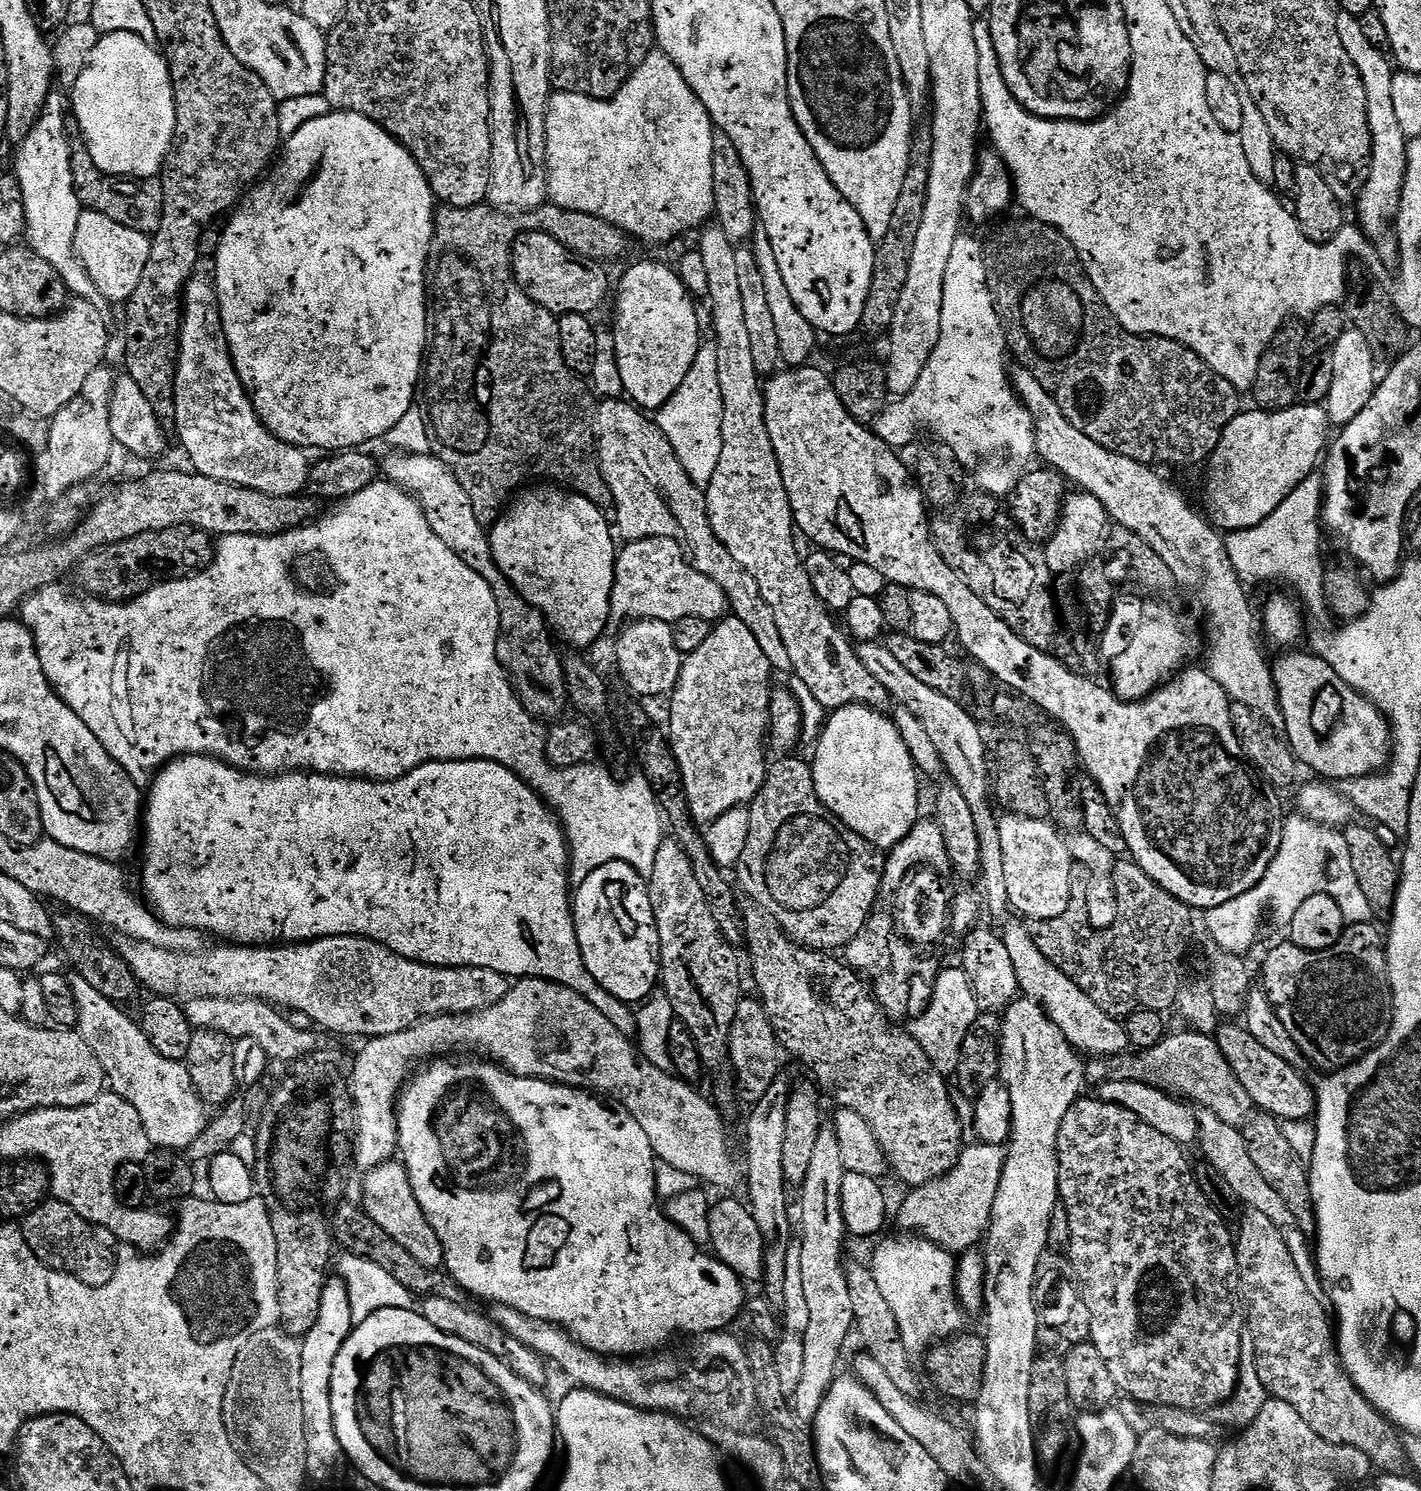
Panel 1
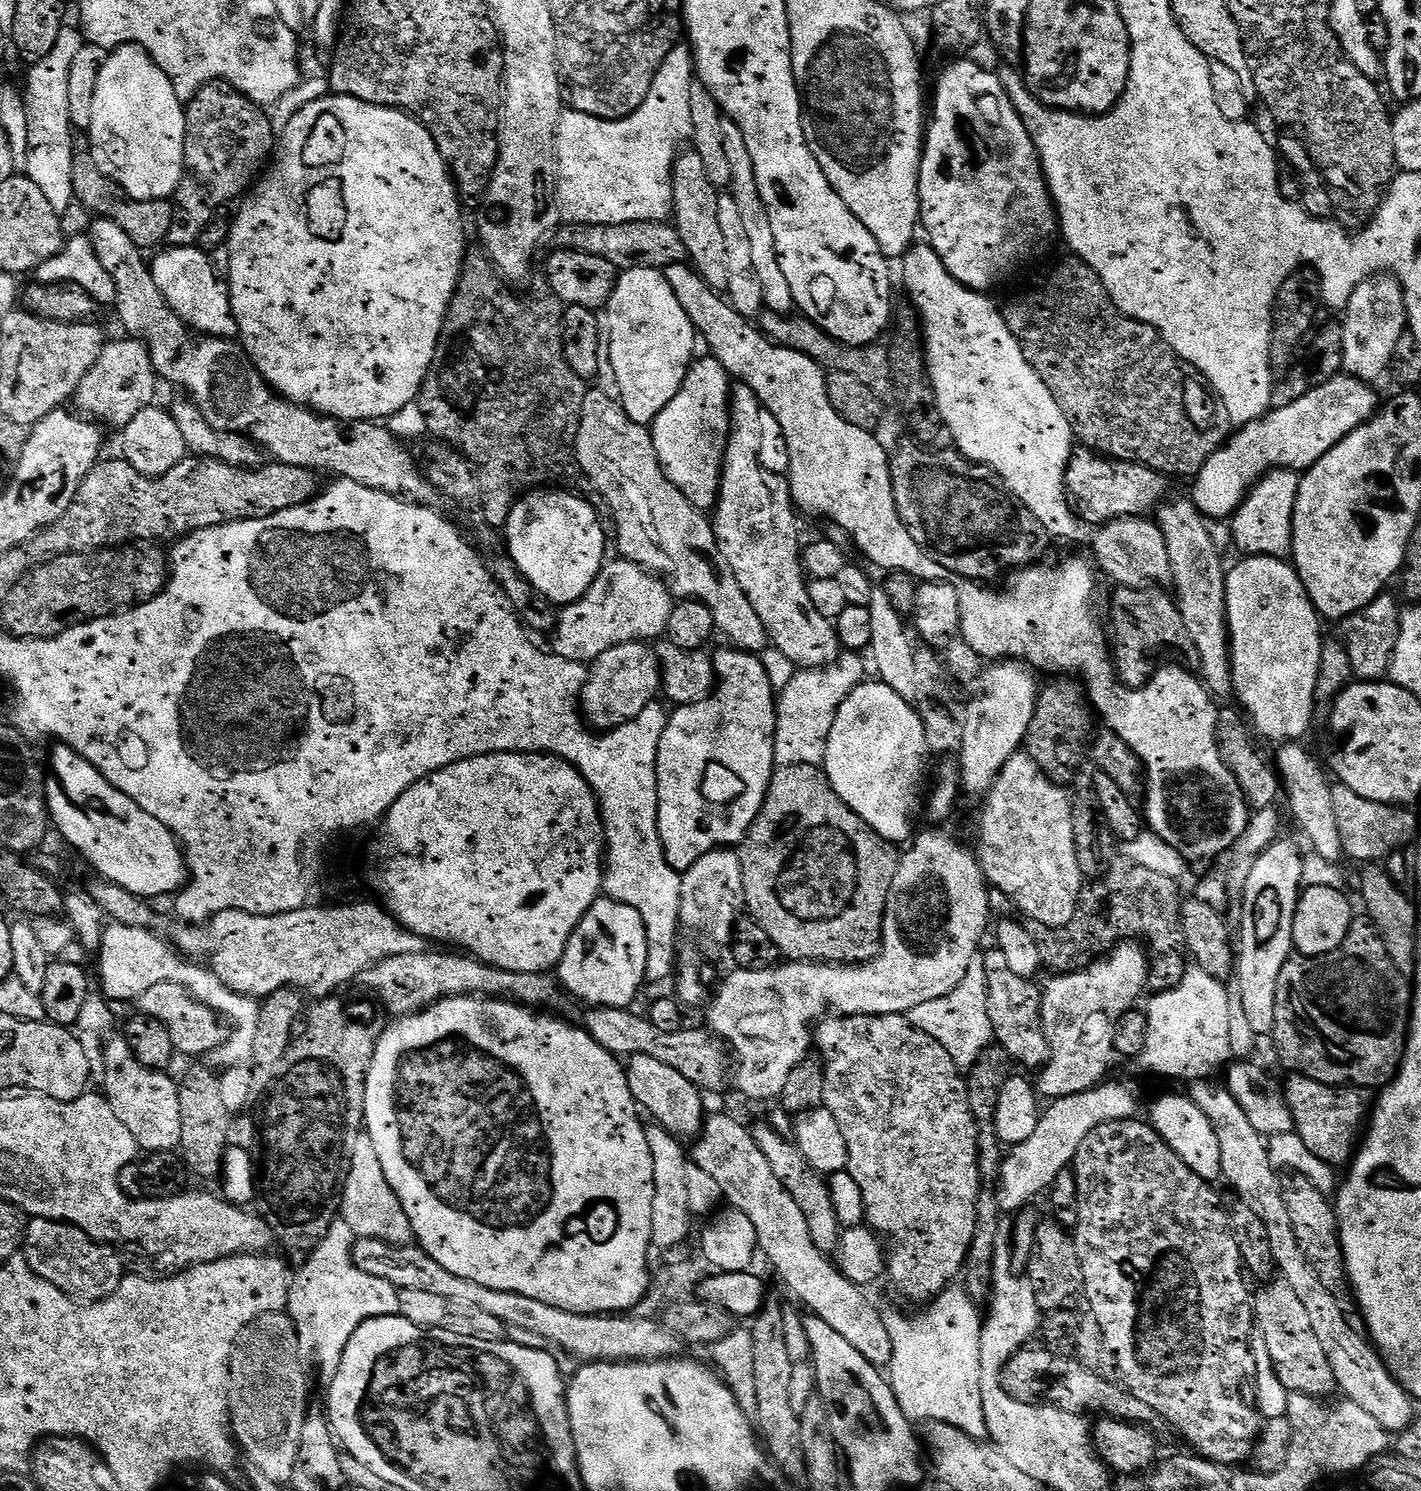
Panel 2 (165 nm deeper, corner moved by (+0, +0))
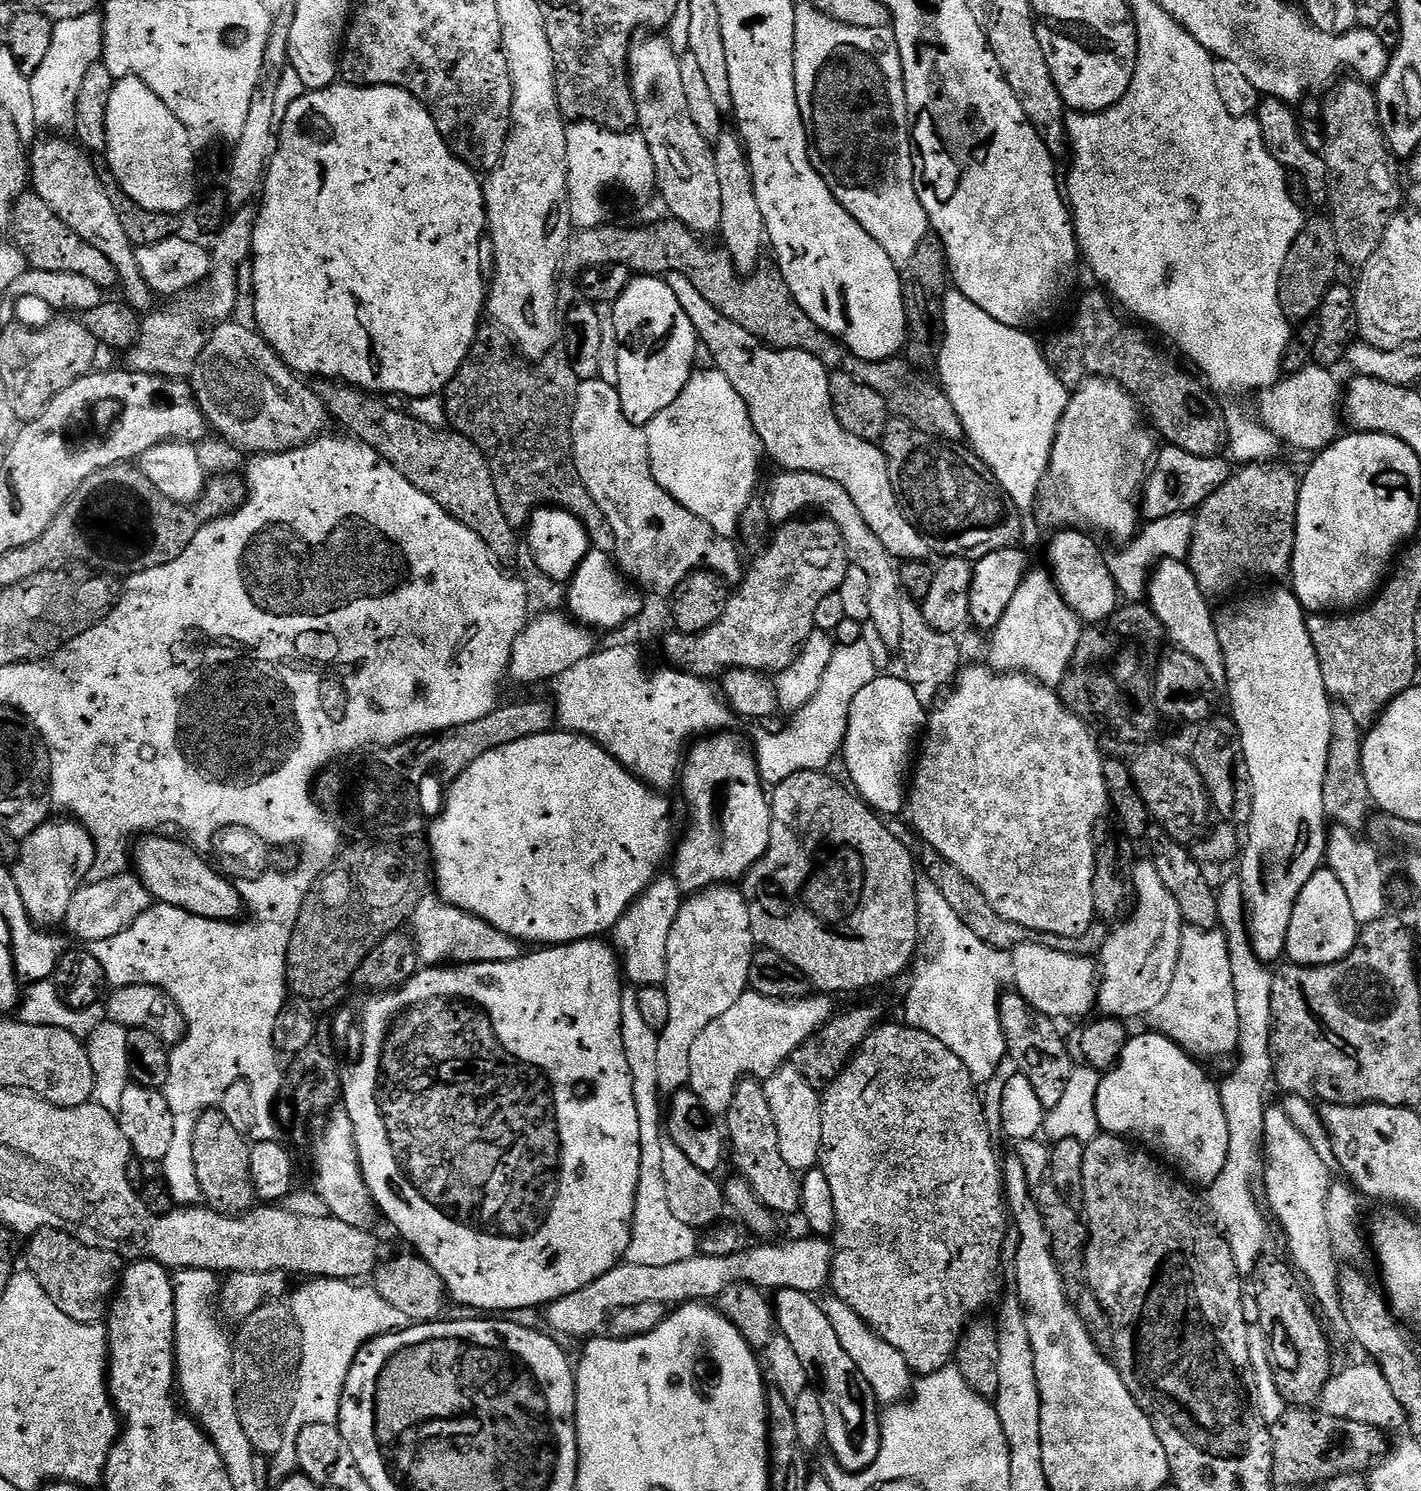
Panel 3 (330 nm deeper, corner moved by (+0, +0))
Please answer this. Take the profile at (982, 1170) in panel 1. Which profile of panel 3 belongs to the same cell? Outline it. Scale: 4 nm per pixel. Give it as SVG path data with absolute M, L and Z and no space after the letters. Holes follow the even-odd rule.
M824 1238L811 1239L792 1240L789 1244L760 1242L757 1248L749 1252L739 1250L733 1256L697 1254L686 1258L686 1262L673 1262L671 1266L634 1266L621 1262L580 1290L574 1290L572 1294L566 1294L547 1305L548 1324L553 1328L553 1333L588 1338L595 1333L592 1332L595 1328L603 1329L609 1316L622 1306L638 1306L641 1302L658 1302L665 1306L712 1302L732 1284L742 1282L761 1290L789 1288L816 1294L819 1288L827 1289L830 1284L832 1245Z

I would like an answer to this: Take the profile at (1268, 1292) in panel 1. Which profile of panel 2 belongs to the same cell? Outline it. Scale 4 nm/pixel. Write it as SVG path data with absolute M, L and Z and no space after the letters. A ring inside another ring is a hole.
M1283 1278L1273 1279L1261 1288L1252 1300L1253 1319L1266 1348L1265 1357L1274 1364L1278 1378L1289 1393L1300 1392L1316 1399L1331 1397L1328 1395L1337 1389L1334 1373L1297 1293Z

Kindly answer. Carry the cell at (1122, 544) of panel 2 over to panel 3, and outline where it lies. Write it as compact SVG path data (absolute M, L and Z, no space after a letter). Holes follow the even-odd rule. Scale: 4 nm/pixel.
M1163 559L1153 567L1146 587L1146 603L1152 613L1162 622L1167 639L1172 640L1179 651L1198 658L1206 674L1220 690L1228 683L1226 658L1222 654L1222 642L1218 642L1218 630L1214 619L1214 608L1211 608L1209 597L1198 586L1194 574L1188 569L1184 560Z

